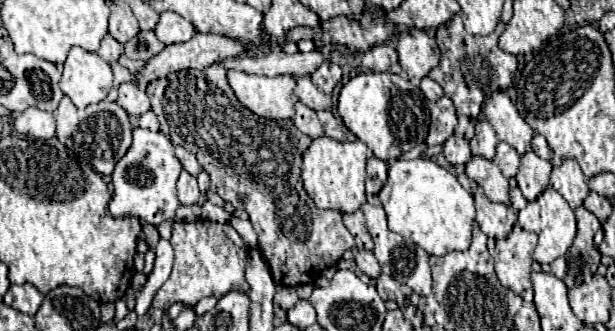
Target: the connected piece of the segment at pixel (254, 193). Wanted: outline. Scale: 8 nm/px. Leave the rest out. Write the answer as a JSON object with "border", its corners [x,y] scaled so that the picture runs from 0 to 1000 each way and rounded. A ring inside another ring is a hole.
{"border":[[[348,190],[328,215],[299,208],[267,239],[257,239],[254,251],[241,257],[241,293],[247,311],[247,335],[260,366],[263,402],[273,408],[283,438],[296,438],[319,468],[328,511],[341,529],[341,571],[351,577],[364,607],[377,613],[380,631],[397,631],[407,650],[413,698],[420,704],[423,764],[433,782],[449,861],[481,867],[494,855],[511,855],[530,807],[540,807],[556,782],[563,752],[576,746],[576,716],[559,686],[556,644],[543,631],[517,631],[491,565],[491,468],[494,450],[504,444],[507,420],[488,402],[472,360],[426,360],[400,329],[371,257],[367,208],[358,190]]]}

